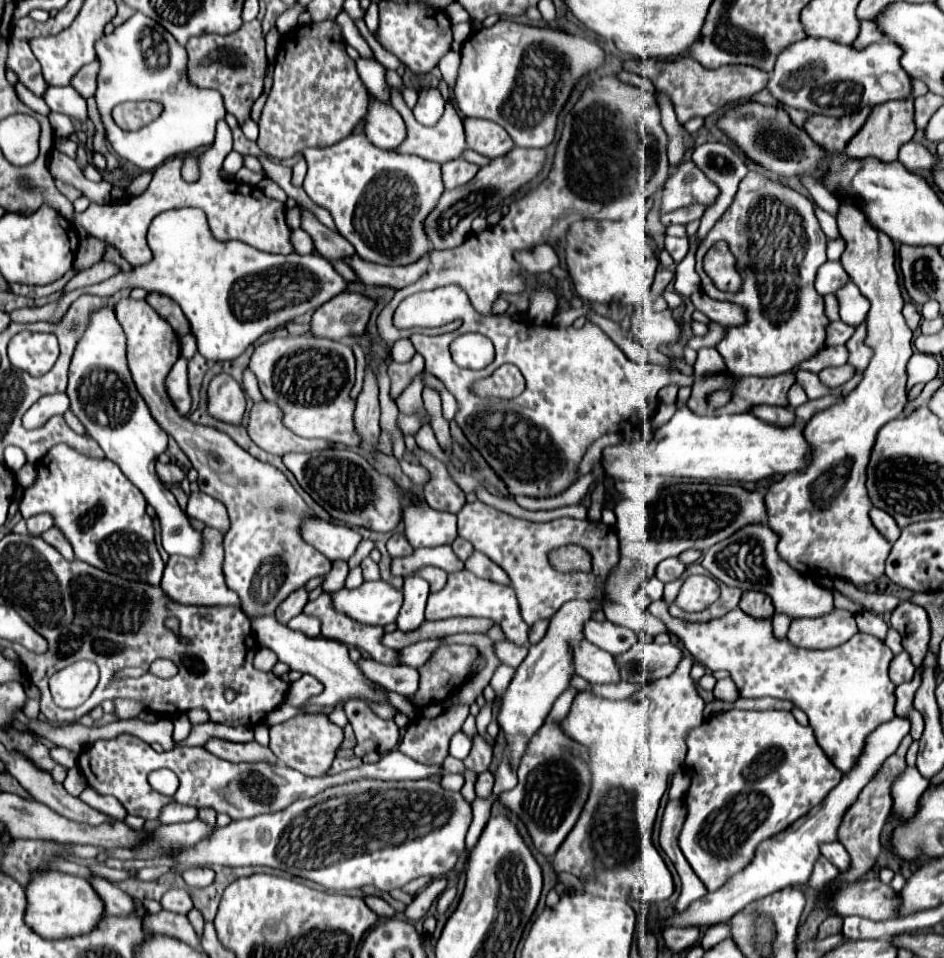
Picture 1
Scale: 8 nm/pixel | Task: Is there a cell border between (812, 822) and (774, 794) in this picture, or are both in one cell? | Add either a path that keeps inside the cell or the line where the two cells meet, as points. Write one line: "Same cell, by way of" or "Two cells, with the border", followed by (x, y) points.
Two cells, with the border (757, 849), (762, 842), (776, 837), (780, 832), (784, 832), (794, 822), (808, 814), (812, 808), (825, 802), (828, 794), (840, 784), (843, 777)

